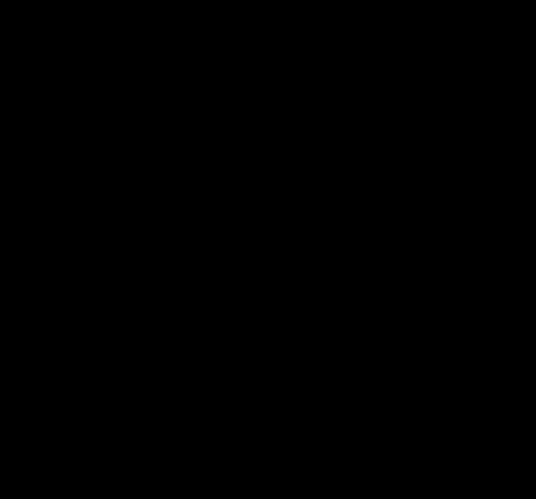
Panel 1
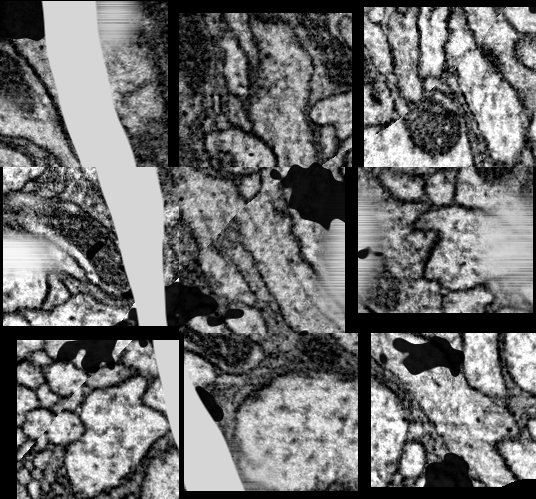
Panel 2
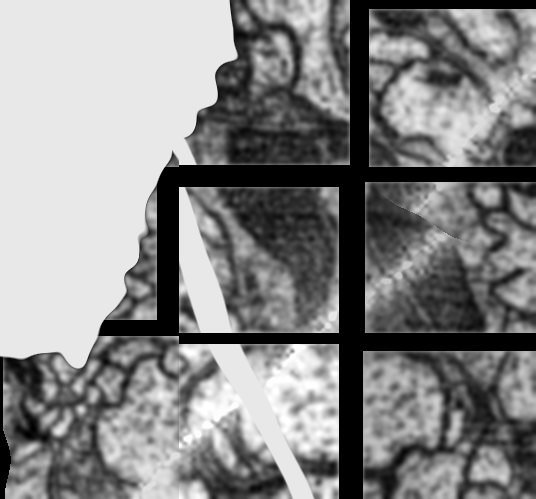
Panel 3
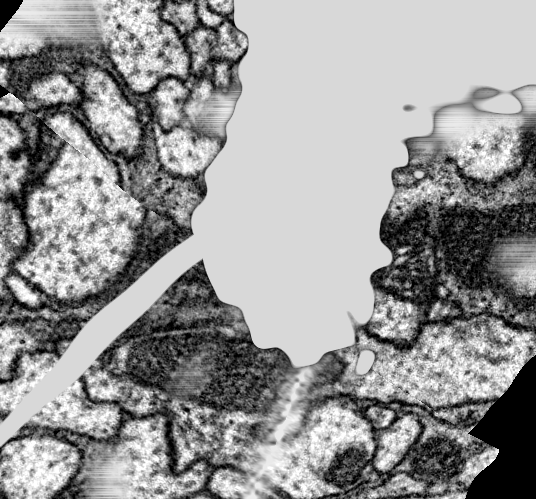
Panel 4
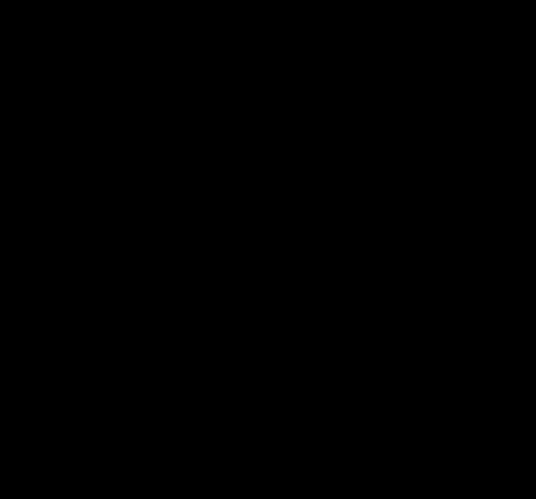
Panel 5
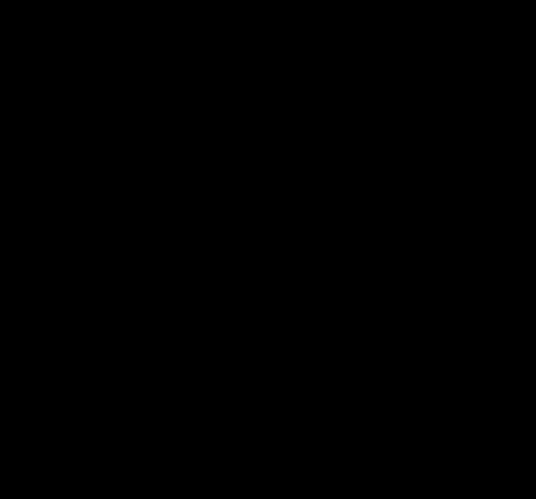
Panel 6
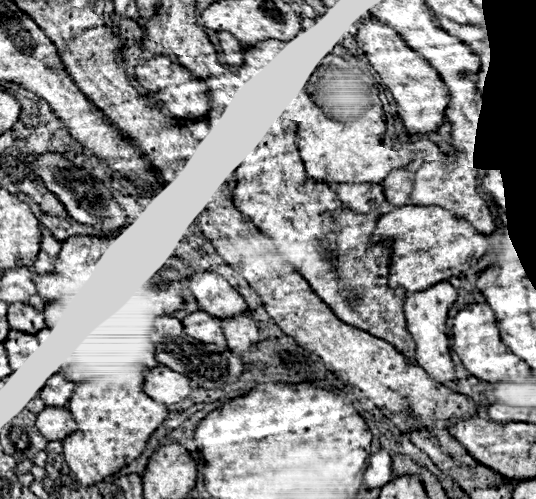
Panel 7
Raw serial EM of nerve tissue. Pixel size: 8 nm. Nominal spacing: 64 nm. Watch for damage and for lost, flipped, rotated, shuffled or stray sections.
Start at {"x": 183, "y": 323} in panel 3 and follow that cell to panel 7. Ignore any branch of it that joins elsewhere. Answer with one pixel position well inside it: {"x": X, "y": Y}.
{"x": 207, "y": 329}

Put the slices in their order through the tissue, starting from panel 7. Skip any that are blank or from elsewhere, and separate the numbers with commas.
7, 2, 4, 3

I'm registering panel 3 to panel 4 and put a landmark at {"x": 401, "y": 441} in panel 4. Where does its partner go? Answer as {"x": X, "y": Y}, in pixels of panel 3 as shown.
{"x": 392, "y": 44}

